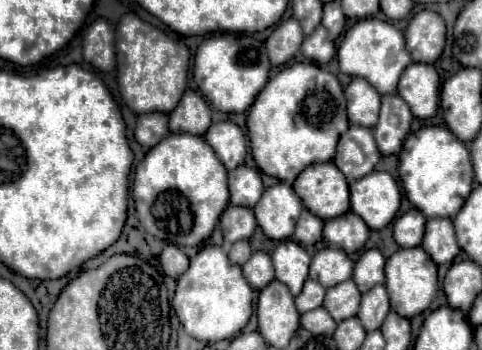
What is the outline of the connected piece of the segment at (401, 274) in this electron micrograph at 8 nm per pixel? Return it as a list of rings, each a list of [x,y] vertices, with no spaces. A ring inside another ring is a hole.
[[[415,246],[409,250],[405,248],[397,250],[385,264],[385,278],[387,278],[387,292],[391,298],[391,310],[395,310],[405,318],[413,318],[425,312],[439,290],[437,264],[429,258],[429,254],[425,254],[421,246]]]

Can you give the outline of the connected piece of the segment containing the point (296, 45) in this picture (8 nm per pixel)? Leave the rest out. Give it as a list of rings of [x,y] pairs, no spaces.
[[[289,18],[285,22],[281,22],[273,32],[271,36],[267,38],[265,46],[267,46],[267,52],[269,52],[269,60],[273,66],[283,66],[287,64],[301,48],[301,42],[303,42],[303,32],[301,32],[301,26],[295,18]]]

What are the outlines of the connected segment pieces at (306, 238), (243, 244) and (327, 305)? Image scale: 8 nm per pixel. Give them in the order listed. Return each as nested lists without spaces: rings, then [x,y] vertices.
[[[303,210],[297,220],[297,228],[293,232],[293,240],[299,242],[301,246],[317,244],[323,238],[321,230],[323,230],[323,220],[317,218],[315,214],[311,214],[309,210]]]
[[[241,240],[241,242],[235,242],[235,244],[229,246],[229,260],[233,264],[243,266],[249,258],[251,258],[251,248],[249,248],[247,240]]]
[[[345,280],[337,286],[331,286],[325,294],[325,302],[323,308],[329,310],[329,314],[333,316],[335,322],[341,322],[345,318],[353,318],[359,310],[359,300],[361,300],[361,292],[357,290],[353,280]]]

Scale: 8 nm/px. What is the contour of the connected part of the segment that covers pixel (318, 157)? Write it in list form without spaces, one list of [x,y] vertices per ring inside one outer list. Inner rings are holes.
[[[303,62],[273,76],[247,112],[247,136],[255,164],[265,174],[289,184],[305,166],[333,160],[339,136],[347,128],[345,96],[339,80],[319,66]]]

